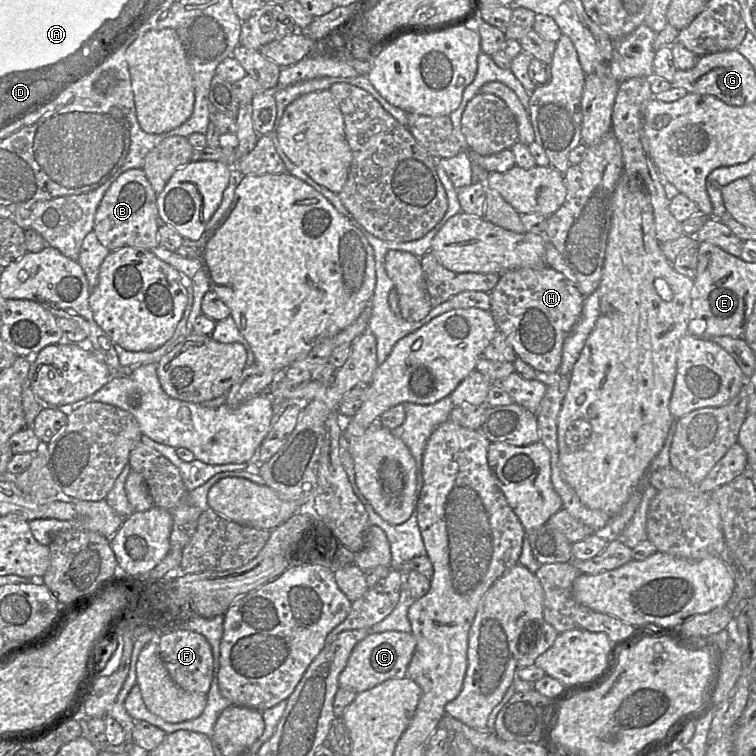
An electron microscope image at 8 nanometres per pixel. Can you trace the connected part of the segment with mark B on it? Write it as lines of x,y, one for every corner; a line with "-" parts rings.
130,169
118,176
104,194
95,214
93,231
99,242
110,251
123,247
152,250
159,246
158,229
163,223
159,222
157,195
142,169

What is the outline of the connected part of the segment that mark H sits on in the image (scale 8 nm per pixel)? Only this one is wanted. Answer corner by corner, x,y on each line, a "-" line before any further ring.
517,268
500,274
499,281
490,292
491,309
497,328
524,362
534,369
554,373
560,367
562,347
566,336
571,332
582,313
585,297
563,274
550,268

